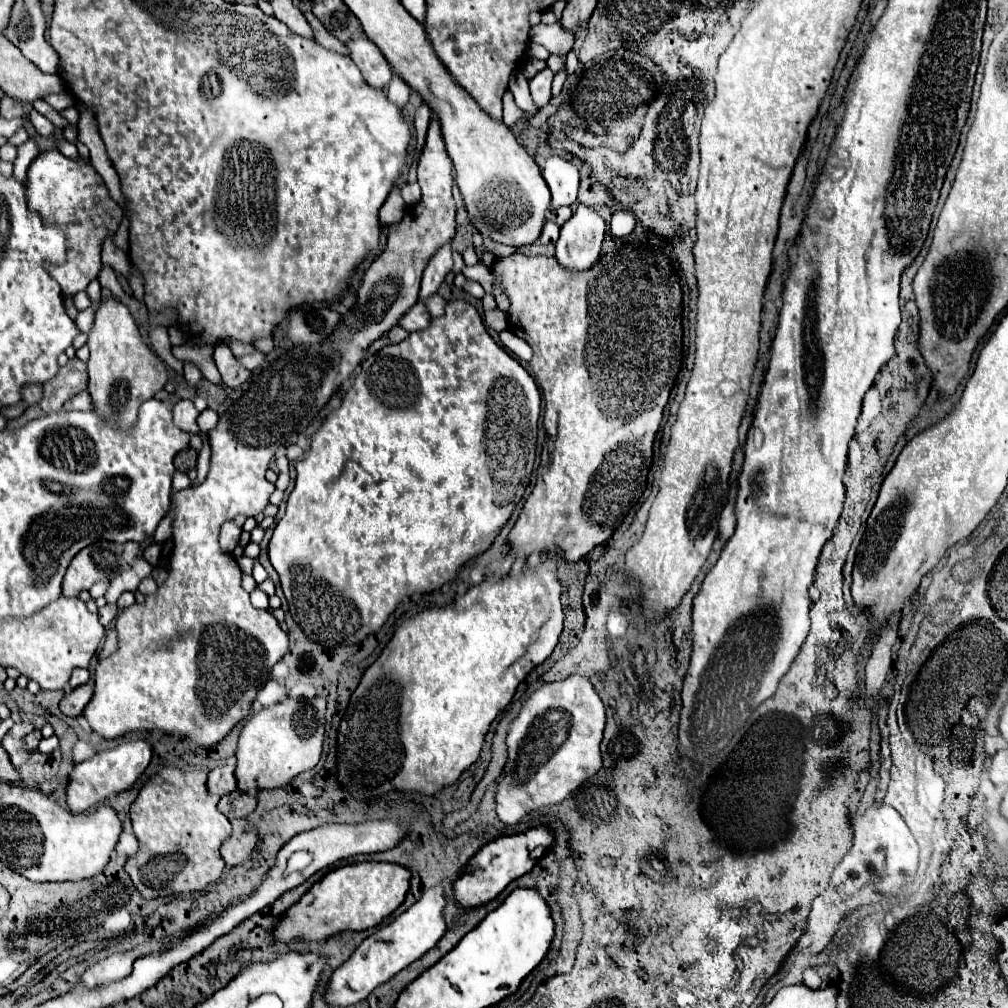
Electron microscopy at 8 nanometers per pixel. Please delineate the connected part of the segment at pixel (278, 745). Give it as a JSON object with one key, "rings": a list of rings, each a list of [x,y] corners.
{"rings":[[[286,698],[248,716],[236,750],[238,788],[246,792],[286,786],[298,774],[314,768],[322,756],[326,726],[326,698]]]}

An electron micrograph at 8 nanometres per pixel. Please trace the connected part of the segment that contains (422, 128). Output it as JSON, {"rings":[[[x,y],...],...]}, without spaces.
{"rings":[[[422,103],[416,112],[414,118],[414,127],[416,130],[416,146],[415,150],[420,152],[425,144],[427,130],[430,125],[432,113],[426,103]]]}

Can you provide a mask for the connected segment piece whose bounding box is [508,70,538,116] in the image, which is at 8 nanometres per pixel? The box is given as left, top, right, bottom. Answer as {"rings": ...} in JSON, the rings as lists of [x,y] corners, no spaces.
{"rings":[[[518,70],[512,72],[510,82],[508,82],[508,88],[514,94],[514,100],[516,100],[518,108],[522,108],[530,116],[538,112],[536,106],[534,106],[534,102],[532,102],[532,98],[530,98],[530,92],[528,92],[528,80]]]}

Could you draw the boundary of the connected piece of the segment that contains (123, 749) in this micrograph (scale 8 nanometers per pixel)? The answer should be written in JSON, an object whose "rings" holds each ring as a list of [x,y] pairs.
{"rings":[[[132,740],[132,742],[124,742],[116,748],[98,752],[94,758],[76,764],[70,774],[68,788],[66,788],[66,802],[68,802],[70,810],[84,812],[84,810],[100,804],[102,800],[106,800],[110,794],[128,790],[142,776],[142,772],[150,764],[150,760],[152,760],[152,744],[148,740]]]}

